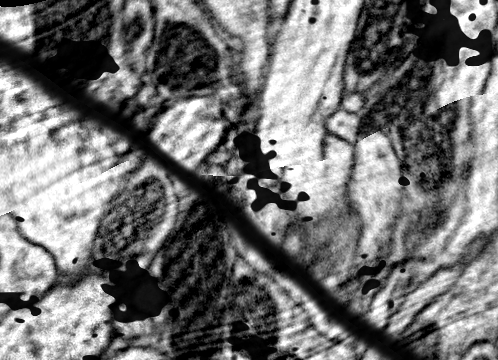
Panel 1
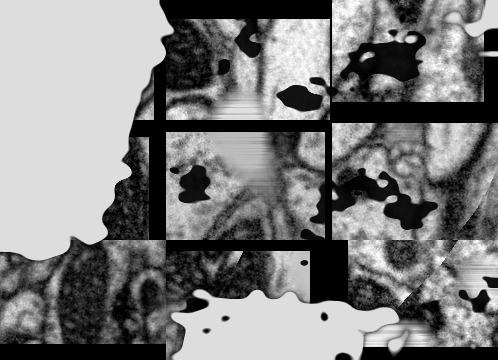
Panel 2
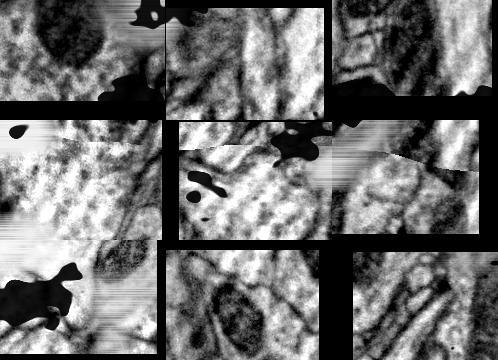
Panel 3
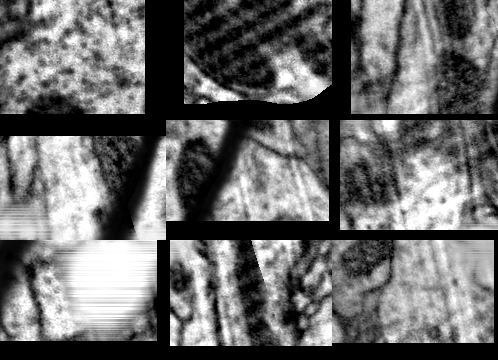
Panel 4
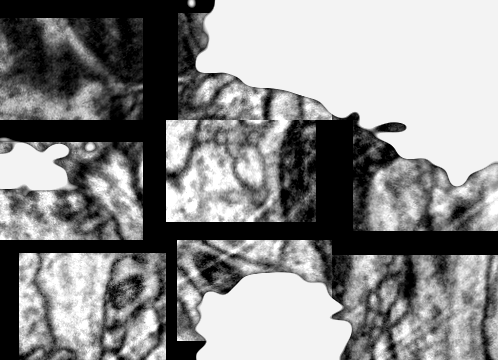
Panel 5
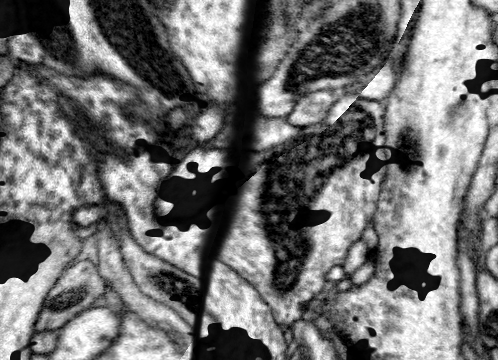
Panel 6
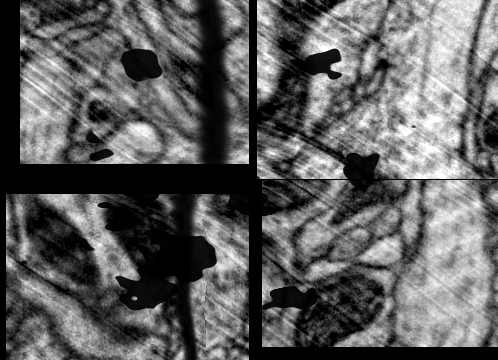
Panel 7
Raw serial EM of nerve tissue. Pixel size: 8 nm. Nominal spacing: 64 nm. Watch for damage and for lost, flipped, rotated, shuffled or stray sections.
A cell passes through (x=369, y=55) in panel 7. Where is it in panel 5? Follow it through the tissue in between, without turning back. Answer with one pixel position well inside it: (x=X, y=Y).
(x=390, y=290)

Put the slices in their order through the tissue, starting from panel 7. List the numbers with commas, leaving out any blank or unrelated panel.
7, 6, 5, 4, 3, 2, 1

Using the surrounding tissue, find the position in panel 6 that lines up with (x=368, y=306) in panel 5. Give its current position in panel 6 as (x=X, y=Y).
(x=327, y=278)

